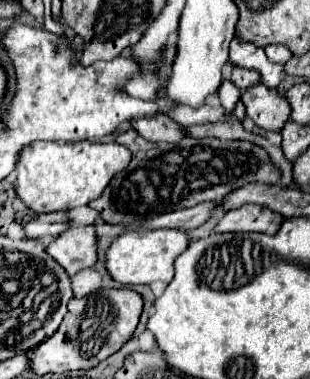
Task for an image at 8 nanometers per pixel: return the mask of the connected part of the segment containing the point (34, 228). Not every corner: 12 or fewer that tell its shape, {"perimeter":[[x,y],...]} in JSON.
{"perimeter":[[65,211],[35,215],[25,225],[31,239],[53,239],[67,231]]}

